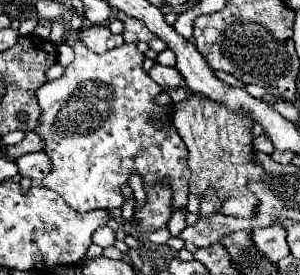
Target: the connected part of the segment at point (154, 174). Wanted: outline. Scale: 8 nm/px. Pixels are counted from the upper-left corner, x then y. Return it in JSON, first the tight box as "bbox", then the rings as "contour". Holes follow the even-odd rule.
{"bbox":[35,41,187,211],"contour":[[[81,41],[73,43],[75,61],[65,69],[63,77],[55,81],[47,81],[37,89],[37,99],[43,109],[39,127],[35,129],[45,137],[45,153],[53,161],[53,171],[41,181],[43,187],[57,191],[73,209],[91,211],[91,209],[115,209],[121,207],[125,197],[121,195],[121,187],[127,185],[127,179],[133,171],[137,171],[143,183],[155,185],[165,181],[173,189],[173,209],[187,205],[187,149],[181,141],[175,125],[171,123],[169,105],[159,107],[153,99],[161,93],[161,87],[143,71],[143,55],[133,43],[123,43],[113,51],[105,51],[103,55],[85,49]],[[163,119],[169,121],[165,129],[153,129],[153,121]]]}

